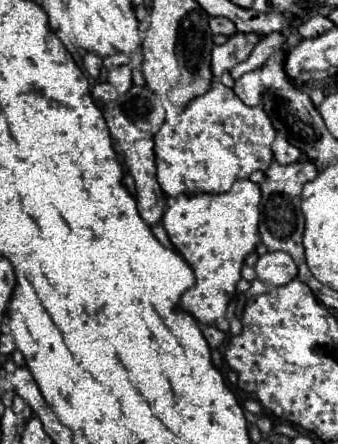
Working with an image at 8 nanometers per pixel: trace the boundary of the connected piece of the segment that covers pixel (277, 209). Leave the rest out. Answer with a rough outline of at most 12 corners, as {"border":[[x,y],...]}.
{"border":[[311,160],[271,162],[261,188],[261,242],[291,254],[299,280],[313,282],[303,256],[303,184]]}

